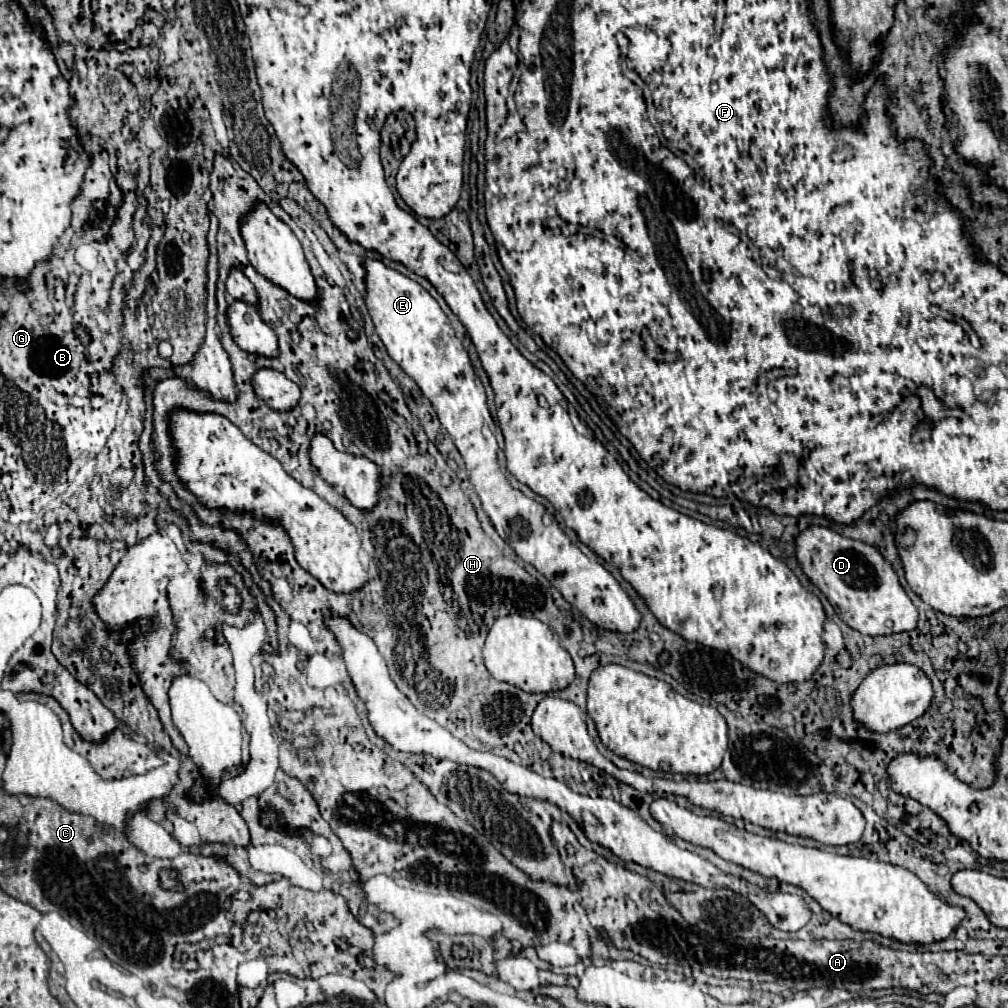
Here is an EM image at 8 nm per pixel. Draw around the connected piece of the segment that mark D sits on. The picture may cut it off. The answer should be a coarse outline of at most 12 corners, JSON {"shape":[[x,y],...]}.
{"shape":[[808,527],[796,557],[864,635],[918,625],[878,549]]}

